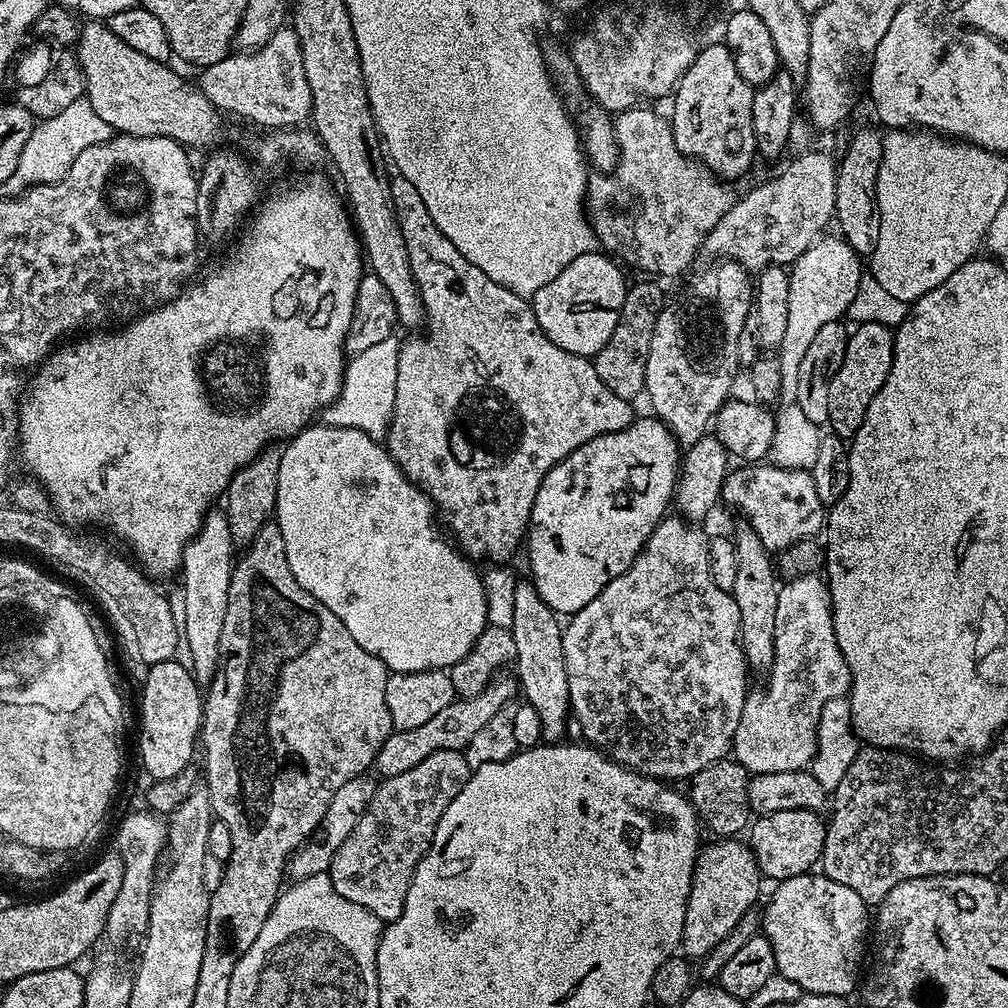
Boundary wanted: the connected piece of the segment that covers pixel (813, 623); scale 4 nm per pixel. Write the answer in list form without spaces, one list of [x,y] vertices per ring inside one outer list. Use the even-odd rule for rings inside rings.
[[[805,574],[796,576],[780,584],[780,593],[778,594],[778,614],[774,614],[774,662],[770,669],[770,675],[767,677],[768,685],[761,692],[756,690],[749,691],[748,697],[744,700],[742,706],[742,718],[738,722],[738,730],[732,739],[731,755],[737,764],[741,764],[749,774],[757,772],[781,772],[782,770],[805,770],[811,765],[812,759],[816,756],[816,727],[822,714],[822,706],[839,696],[847,697],[852,686],[852,675],[848,669],[846,658],[842,650],[838,650],[838,638],[834,634],[834,622],[832,621],[832,599],[828,593],[828,586],[825,577],[820,574]]]

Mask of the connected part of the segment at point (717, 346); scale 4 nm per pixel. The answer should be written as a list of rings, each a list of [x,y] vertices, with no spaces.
[[[721,259],[713,268],[708,268],[688,289],[684,292],[684,297],[677,304],[672,302],[665,303],[664,309],[656,316],[654,322],[654,338],[650,338],[650,350],[646,358],[646,382],[644,383],[644,392],[648,400],[652,403],[655,415],[664,425],[672,431],[672,435],[676,437],[676,443],[685,449],[694,446],[694,442],[698,442],[702,437],[709,435],[710,429],[713,427],[713,420],[721,407],[733,395],[732,383],[736,380],[736,371],[741,371],[742,365],[738,362],[738,334],[742,334],[742,322],[746,322],[746,318],[754,308],[754,280],[747,268],[740,264],[736,264],[732,260]]]

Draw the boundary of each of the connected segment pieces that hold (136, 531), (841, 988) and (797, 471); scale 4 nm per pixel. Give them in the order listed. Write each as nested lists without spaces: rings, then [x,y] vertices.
[[[308,176],[305,180],[298,181],[293,188],[284,188],[281,192],[266,197],[264,205],[262,200],[254,215],[247,221],[248,229],[246,224],[243,229],[244,237],[237,242],[236,249],[213,272],[206,273],[201,280],[193,279],[186,290],[181,291],[173,300],[158,304],[127,321],[121,327],[124,328],[121,332],[96,330],[89,340],[73,339],[68,342],[73,344],[65,343],[48,353],[43,364],[35,369],[36,377],[33,380],[31,377],[26,395],[18,404],[18,456],[19,459],[24,459],[25,466],[32,471],[29,473],[48,493],[51,511],[65,525],[93,524],[96,528],[105,528],[132,547],[131,555],[135,563],[149,577],[175,577],[180,571],[184,547],[202,526],[206,513],[215,505],[212,503],[215,502],[216,495],[219,492],[220,495],[227,493],[232,475],[265,451],[271,445],[268,444],[271,440],[284,442],[298,435],[313,423],[312,415],[315,412],[316,415],[323,413],[328,405],[336,401],[346,367],[344,339],[350,330],[350,318],[354,314],[354,302],[362,275],[362,245],[345,201],[338,192],[337,196],[322,177]]]
[[[805,874],[781,880],[776,888],[776,971],[798,982],[801,993],[834,994],[845,998],[857,991],[862,976],[864,939],[870,936],[870,908],[850,886],[834,882],[823,874]]]
[[[771,462],[749,463],[733,467],[720,491],[723,503],[737,508],[745,516],[747,527],[762,538],[770,554],[779,554],[798,542],[821,535],[826,524],[826,505],[818,494],[811,471],[803,468],[779,468]]]

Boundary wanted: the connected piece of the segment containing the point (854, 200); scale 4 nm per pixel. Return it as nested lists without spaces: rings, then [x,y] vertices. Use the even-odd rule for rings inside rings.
[[[872,128],[860,129],[850,140],[848,148],[839,159],[836,174],[835,186],[835,221],[840,226],[841,237],[851,246],[862,258],[871,257],[871,254],[878,242],[878,235],[881,229],[881,215],[878,214],[877,204],[877,178],[878,168],[881,166],[883,135]]]

